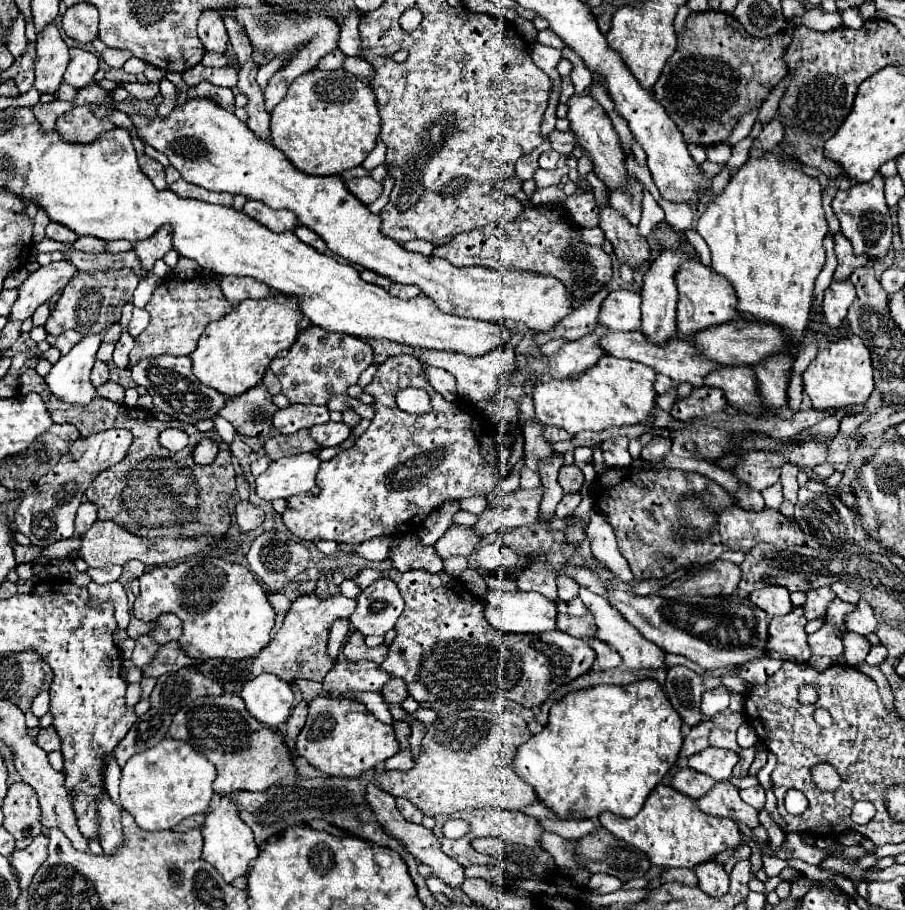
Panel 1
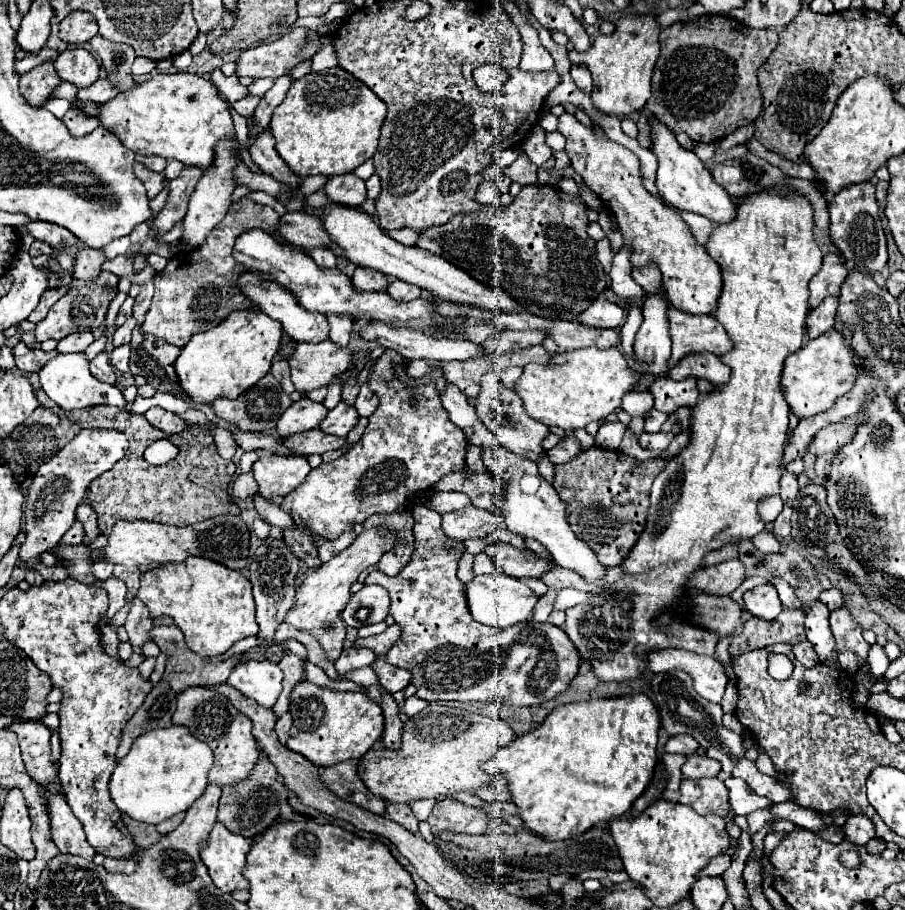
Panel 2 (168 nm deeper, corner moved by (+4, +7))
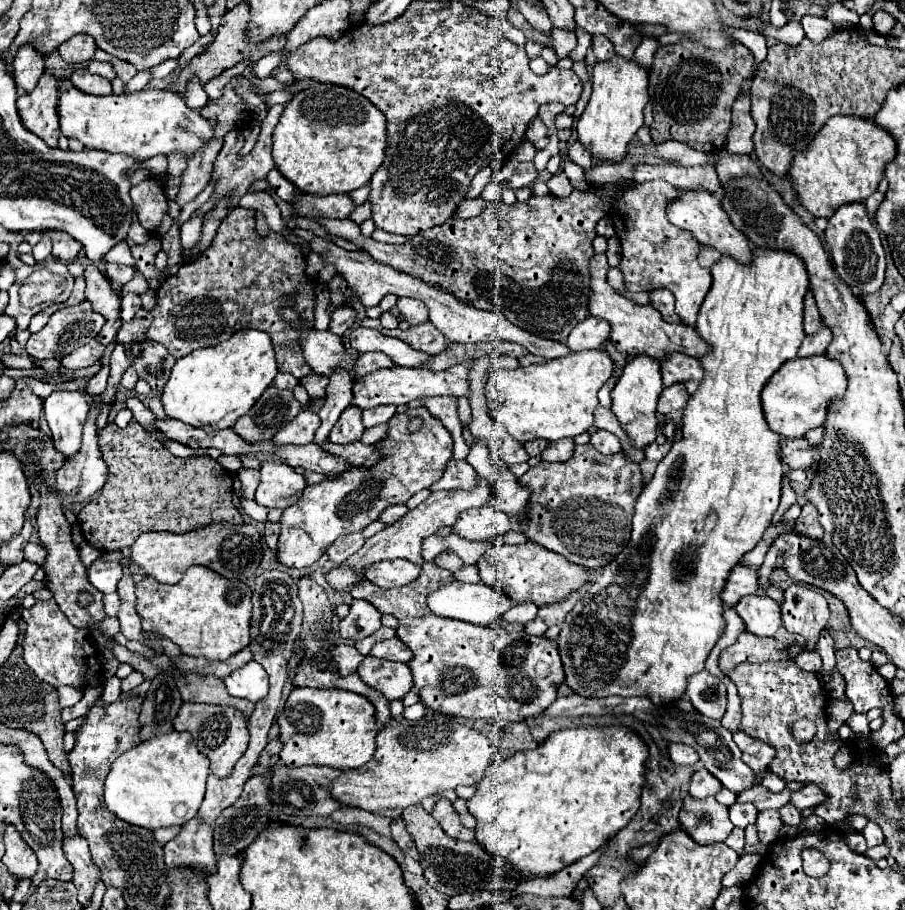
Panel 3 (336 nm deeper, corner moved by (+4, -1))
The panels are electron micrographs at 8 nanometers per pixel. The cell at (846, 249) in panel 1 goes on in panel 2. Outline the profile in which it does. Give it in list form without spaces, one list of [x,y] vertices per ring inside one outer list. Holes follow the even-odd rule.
[[[826,254],[822,270],[810,280],[810,306],[816,308],[826,296],[838,296],[842,280],[848,276],[840,254]]]

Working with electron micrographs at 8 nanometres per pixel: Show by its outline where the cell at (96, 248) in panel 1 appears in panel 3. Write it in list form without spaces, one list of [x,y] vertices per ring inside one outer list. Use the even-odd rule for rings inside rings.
[[[88,264],[84,268],[84,278],[86,278],[86,300],[92,304],[94,312],[98,312],[98,314],[102,314],[106,318],[106,324],[100,330],[98,340],[104,346],[108,346],[108,344],[114,342],[116,332],[122,326],[118,294],[110,288],[106,276],[94,264]]]

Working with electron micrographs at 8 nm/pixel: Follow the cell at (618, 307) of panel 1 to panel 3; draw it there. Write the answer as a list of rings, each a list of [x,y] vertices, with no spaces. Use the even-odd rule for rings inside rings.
[[[588,316],[578,326],[572,328],[572,332],[570,332],[570,336],[566,338],[564,344],[572,352],[594,350],[608,340],[608,334],[610,334],[610,326],[606,326],[604,320],[594,320],[592,316]]]

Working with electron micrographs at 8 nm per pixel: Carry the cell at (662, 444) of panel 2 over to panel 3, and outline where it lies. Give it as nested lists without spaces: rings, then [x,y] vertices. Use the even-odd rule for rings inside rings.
[[[650,444],[650,448],[646,448],[644,450],[644,454],[646,454],[646,460],[662,460],[666,454],[668,454],[668,450],[670,450],[670,444]]]

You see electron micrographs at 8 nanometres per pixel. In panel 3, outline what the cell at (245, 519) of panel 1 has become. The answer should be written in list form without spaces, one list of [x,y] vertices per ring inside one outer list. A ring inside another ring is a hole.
[[[240,468],[238,480],[242,482],[242,496],[244,498],[254,498],[254,492],[260,482],[260,468]]]

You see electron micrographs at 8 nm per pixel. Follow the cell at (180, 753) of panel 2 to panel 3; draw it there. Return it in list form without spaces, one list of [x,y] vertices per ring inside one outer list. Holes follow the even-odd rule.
[[[174,730],[130,748],[112,764],[104,802],[118,818],[148,830],[184,824],[196,816],[204,800],[208,772],[210,760],[196,748],[190,732]]]

